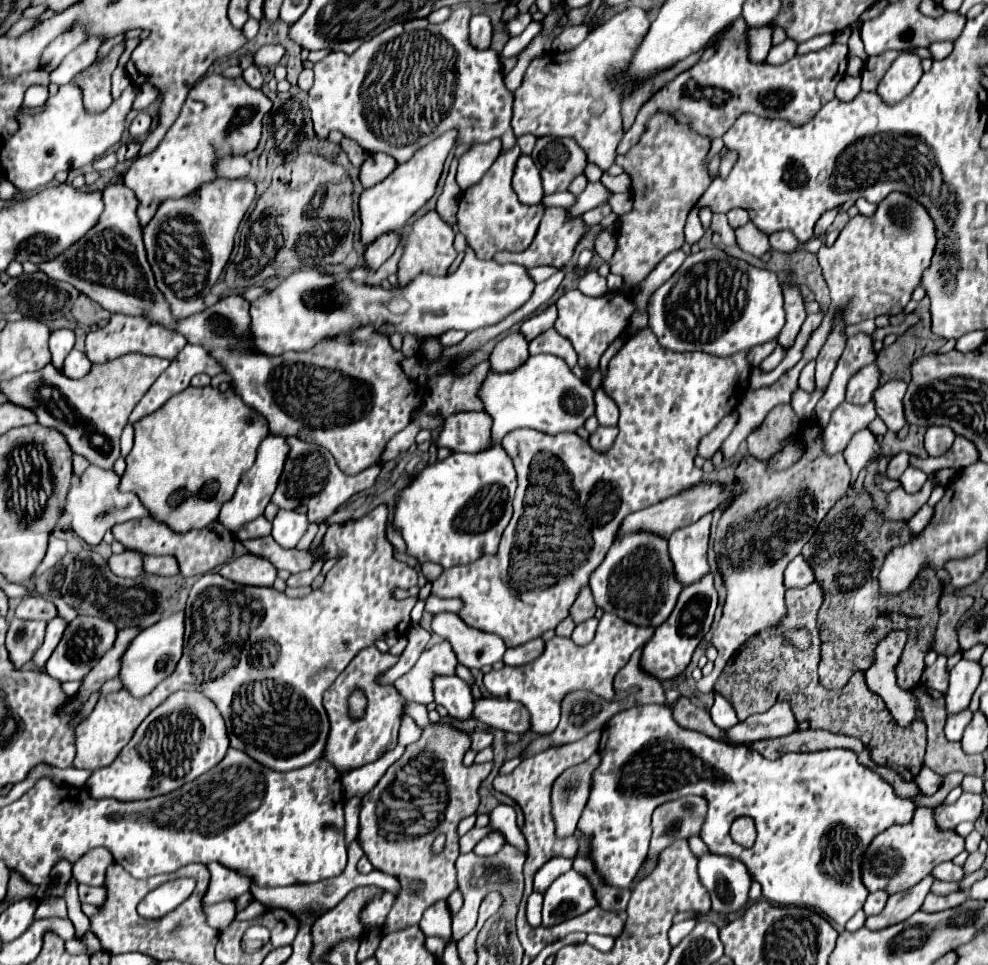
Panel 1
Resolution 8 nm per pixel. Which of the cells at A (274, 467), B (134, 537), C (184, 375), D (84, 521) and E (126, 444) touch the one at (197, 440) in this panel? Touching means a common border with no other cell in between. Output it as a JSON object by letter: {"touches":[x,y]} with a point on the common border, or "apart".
{"A":{"touches":[240,478]},"B":{"touches":[179,531]},"C":{"touches":[162,405]},"D":{"touches":[135,495]},"E":{"touches":[133,441]}}

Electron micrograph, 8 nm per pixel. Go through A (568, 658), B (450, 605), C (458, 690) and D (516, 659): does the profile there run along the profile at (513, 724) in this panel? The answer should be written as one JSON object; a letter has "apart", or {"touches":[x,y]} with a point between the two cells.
{"A":{"touches":[515,701]},"B":"apart","C":{"touches":[473,708]},"D":"apart"}

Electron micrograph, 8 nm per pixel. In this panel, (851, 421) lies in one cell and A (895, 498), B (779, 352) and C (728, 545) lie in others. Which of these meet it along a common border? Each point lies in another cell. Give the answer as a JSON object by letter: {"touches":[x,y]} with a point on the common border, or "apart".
{"A":"apart","B":"apart","C":{"touches":[822,447]}}

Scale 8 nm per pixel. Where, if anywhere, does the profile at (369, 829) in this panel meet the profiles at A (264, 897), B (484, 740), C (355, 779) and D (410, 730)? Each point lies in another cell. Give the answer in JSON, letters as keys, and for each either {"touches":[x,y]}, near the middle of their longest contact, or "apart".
{"A":{"touches":[391,875]},"B":{"touches":[470,741]},"C":{"touches":[385,772]},"D":{"touches":[417,740]}}

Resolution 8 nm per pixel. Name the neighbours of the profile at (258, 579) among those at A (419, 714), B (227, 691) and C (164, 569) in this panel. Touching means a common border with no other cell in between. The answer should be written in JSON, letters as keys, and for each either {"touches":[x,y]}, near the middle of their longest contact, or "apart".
{"A":"apart","B":{"touches":[250,585]},"C":"apart"}

